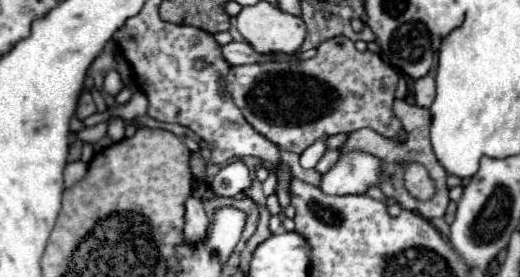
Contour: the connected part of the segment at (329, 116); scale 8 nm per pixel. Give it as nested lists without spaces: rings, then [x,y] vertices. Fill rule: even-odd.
[[[336,36],[318,46],[318,54],[310,60],[304,60],[298,66],[288,66],[280,62],[266,62],[266,64],[244,64],[244,66],[232,66],[230,74],[226,76],[226,88],[228,94],[234,98],[236,106],[242,110],[244,118],[250,122],[250,126],[266,136],[270,142],[280,146],[286,152],[302,154],[308,146],[312,146],[316,140],[332,134],[348,134],[360,128],[370,128],[384,138],[390,138],[398,144],[404,140],[400,138],[400,132],[404,130],[400,120],[392,112],[394,92],[398,86],[398,72],[388,66],[378,54],[366,50],[358,52],[354,48],[354,42],[346,36]]]

